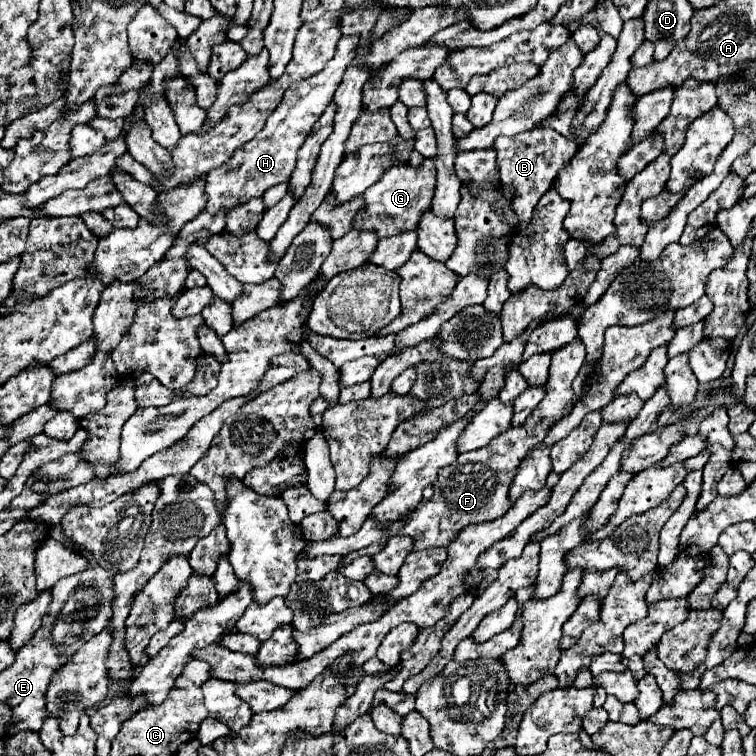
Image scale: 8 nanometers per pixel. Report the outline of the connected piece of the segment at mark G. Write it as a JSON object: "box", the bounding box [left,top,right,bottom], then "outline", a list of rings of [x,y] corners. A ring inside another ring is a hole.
{"box":[353,158,435,240],"outline":[[[425,158],[423,168],[411,168],[409,164],[389,168],[371,188],[367,188],[367,192],[363,192],[365,208],[357,212],[353,230],[357,232],[373,230],[379,236],[379,240],[413,230],[417,228],[423,210],[429,208],[433,192],[435,192],[435,158],[431,160]]]}

